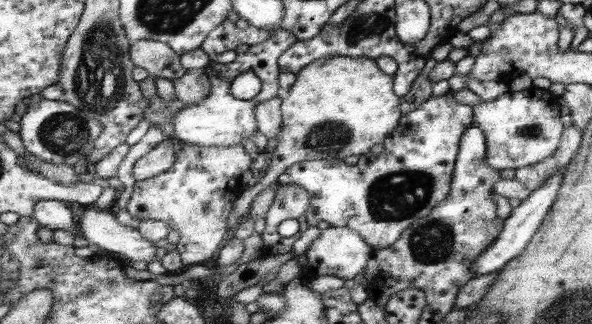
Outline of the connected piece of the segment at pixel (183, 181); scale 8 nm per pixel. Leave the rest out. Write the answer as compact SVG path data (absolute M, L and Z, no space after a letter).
M177 143L176 162L167 172L148 180L138 180L134 184L125 210L139 220L161 220L167 222L170 228L178 230L181 237L175 250L180 254L186 268L191 264L206 263L214 259L214 254L223 247L224 236L229 230L228 216L234 208L234 202L244 190L241 177L244 172L250 170L250 166L252 166L252 159L242 145L223 149L220 147L199 148Z

